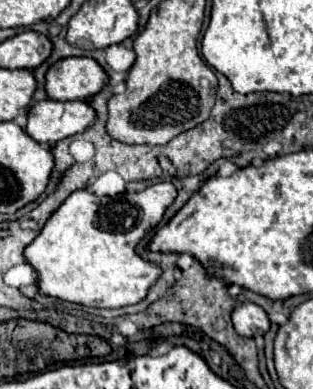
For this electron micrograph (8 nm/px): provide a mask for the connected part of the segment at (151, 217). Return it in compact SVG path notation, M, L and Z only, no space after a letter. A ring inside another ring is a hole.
M160 181L138 193L122 193L122 197L98 197L90 191L74 191L24 251L26 261L38 271L40 293L106 309L144 301L150 287L160 279L162 269L156 263L144 261L136 253L136 247L162 221L166 207L176 195L176 187L168 181Z

